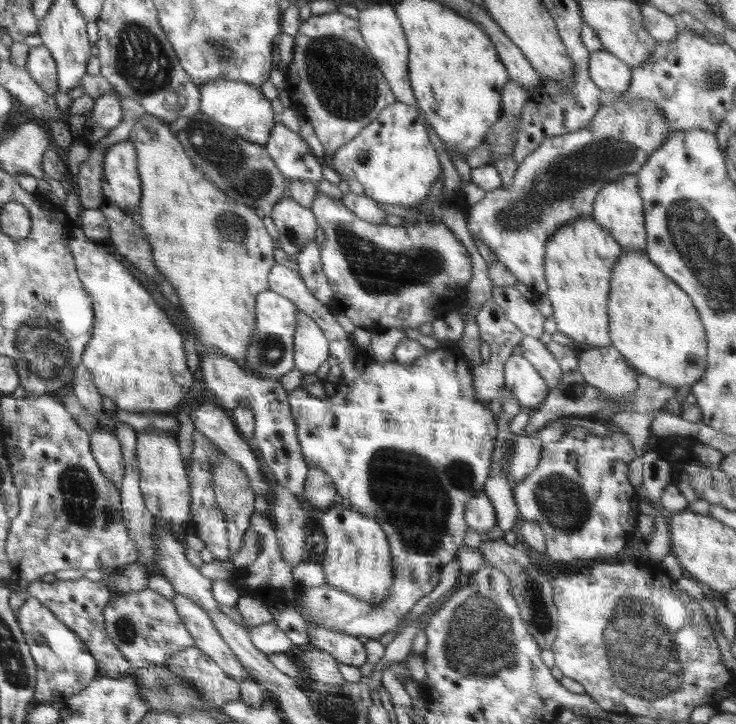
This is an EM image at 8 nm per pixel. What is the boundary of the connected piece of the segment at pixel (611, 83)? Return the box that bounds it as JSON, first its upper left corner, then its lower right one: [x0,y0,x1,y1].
[589,48,631,101]

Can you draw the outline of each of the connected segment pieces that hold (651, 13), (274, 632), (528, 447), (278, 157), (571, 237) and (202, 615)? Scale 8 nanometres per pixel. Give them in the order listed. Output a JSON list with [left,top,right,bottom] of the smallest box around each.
[[640,2,680,41],[249,621,295,655],[508,436,542,487],[265,116,322,185],[544,215,621,351],[171,592,248,683]]

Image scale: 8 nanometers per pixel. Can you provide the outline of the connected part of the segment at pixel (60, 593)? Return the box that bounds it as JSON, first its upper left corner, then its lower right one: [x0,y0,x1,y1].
[24,577,130,678]

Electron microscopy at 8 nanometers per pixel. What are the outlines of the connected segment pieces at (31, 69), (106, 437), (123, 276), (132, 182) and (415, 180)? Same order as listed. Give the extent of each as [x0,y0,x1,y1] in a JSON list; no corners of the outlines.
[[25,44,58,96],[90,428,125,482],[69,225,194,415],[101,140,142,210],[330,101,442,207]]

